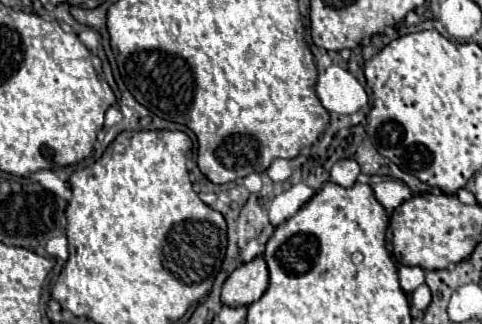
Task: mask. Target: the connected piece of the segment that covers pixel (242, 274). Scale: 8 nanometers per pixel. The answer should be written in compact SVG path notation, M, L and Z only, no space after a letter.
M262 256L238 266L222 286L222 302L226 306L248 306L256 302L268 288L268 268Z

